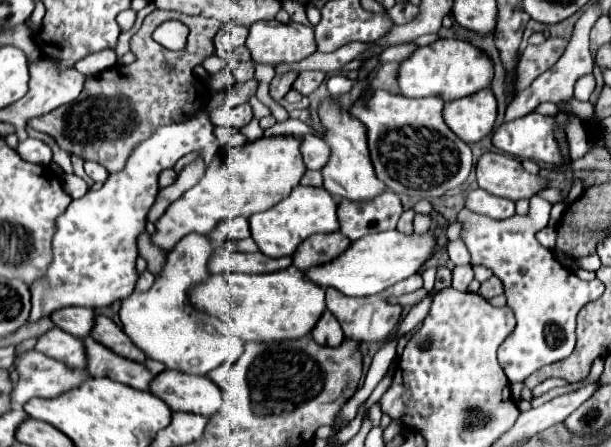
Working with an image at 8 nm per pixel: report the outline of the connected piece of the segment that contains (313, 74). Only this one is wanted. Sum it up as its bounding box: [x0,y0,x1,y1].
[293,71,325,95]

